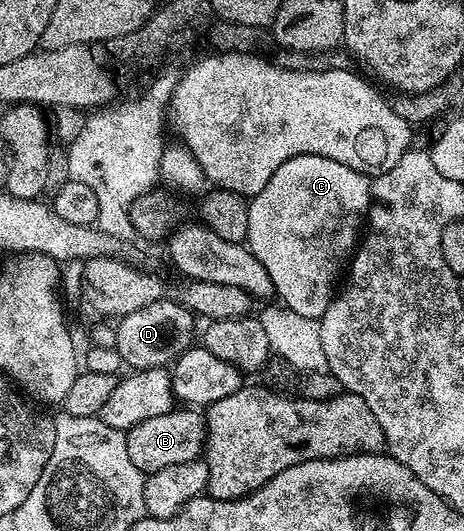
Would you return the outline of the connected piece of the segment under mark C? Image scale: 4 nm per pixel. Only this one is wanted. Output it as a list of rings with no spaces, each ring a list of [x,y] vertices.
[[[322,155],[290,157],[290,161],[278,165],[274,177],[266,181],[266,189],[251,196],[246,246],[254,257],[258,257],[258,261],[262,261],[262,265],[266,265],[272,290],[285,308],[317,320],[324,316],[334,298],[336,278],[339,275],[341,278],[342,268],[358,246],[371,203],[372,179],[369,176],[350,165],[344,165],[342,161]]]

